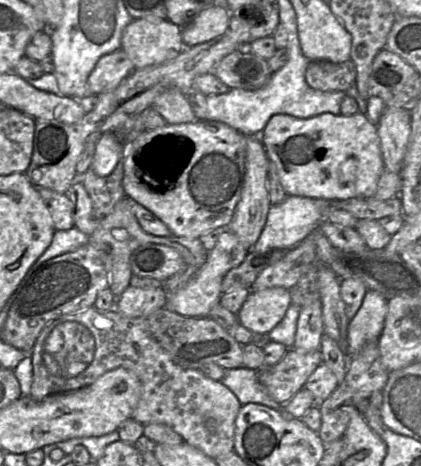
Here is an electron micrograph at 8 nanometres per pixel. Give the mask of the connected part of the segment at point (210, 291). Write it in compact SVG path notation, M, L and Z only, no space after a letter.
M224 231L218 238L216 246L208 253L205 264L187 282L185 286L168 295L165 309L185 317L206 318L211 309L220 302L222 281L225 275L238 267L247 257L249 248L231 231Z

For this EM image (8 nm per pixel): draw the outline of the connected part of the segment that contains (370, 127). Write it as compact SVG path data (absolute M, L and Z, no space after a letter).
M360 112L349 116L323 113L307 119L276 114L269 119L260 134L260 140L269 161L276 167L282 187L290 196L330 201L373 198L379 178L385 170L377 125Z

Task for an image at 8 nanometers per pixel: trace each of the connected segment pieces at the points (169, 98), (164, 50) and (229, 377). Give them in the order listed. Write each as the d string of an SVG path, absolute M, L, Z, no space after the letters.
M170 87L156 97L152 108L161 114L167 124L191 123L197 120L187 96L177 87Z
M134 19L124 29L121 47L135 69L163 64L183 49L182 28L168 20Z
M245 367L226 369L220 382L236 395L242 405L256 403L282 411L282 405L277 403L259 382L259 372Z

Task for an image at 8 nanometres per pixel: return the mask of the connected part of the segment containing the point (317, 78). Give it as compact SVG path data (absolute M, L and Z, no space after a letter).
M351 59L345 62L310 61L305 72L307 84L319 91L345 91L355 85L356 67Z

